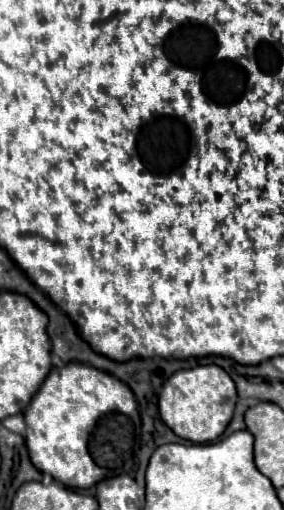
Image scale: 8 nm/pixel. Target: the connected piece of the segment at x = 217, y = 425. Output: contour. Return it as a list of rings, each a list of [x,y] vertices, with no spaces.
[[[211,364],[211,366],[197,366],[191,370],[179,370],[175,372],[165,384],[159,394],[159,414],[161,420],[179,436],[195,444],[205,444],[211,440],[217,440],[235,410],[237,392],[231,376]]]

